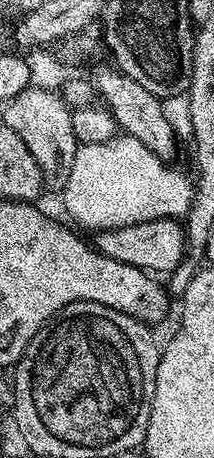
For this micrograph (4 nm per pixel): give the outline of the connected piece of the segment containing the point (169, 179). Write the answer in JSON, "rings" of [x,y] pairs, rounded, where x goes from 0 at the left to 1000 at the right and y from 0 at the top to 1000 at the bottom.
{"rings":[[[537,299],[481,312],[388,312],[336,352],[336,378],[318,378],[318,395],[280,419],[280,432],[313,465],[350,478],[341,485],[369,498],[407,496],[421,509],[734,478],[846,480],[888,467],[916,408],[893,384],[883,391],[860,376],[794,362],[813,360],[757,349],[743,338],[715,338],[673,317],[654,317],[654,308],[603,299]]]}

